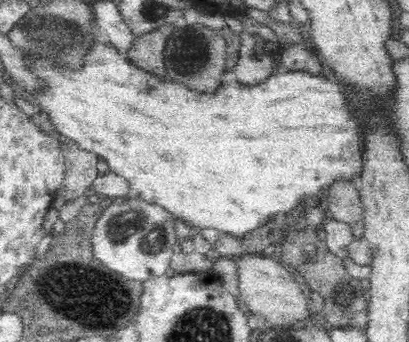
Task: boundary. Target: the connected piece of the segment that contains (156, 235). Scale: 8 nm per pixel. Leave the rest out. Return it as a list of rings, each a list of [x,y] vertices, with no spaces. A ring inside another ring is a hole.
[[[139,198],[113,200],[111,206],[102,210],[91,240],[91,247],[99,262],[111,270],[120,272],[131,280],[145,282],[151,277],[169,272],[175,246],[175,217],[167,209]]]

